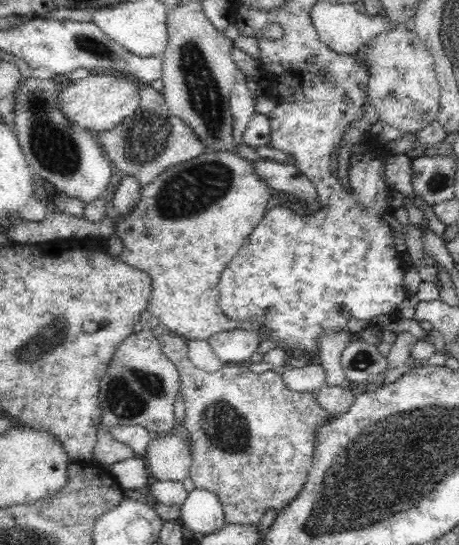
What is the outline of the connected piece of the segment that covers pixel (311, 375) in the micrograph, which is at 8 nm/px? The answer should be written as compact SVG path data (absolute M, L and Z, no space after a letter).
M305 365L291 369L285 366L281 374L285 387L300 394L313 394L324 385L325 372L321 365Z

